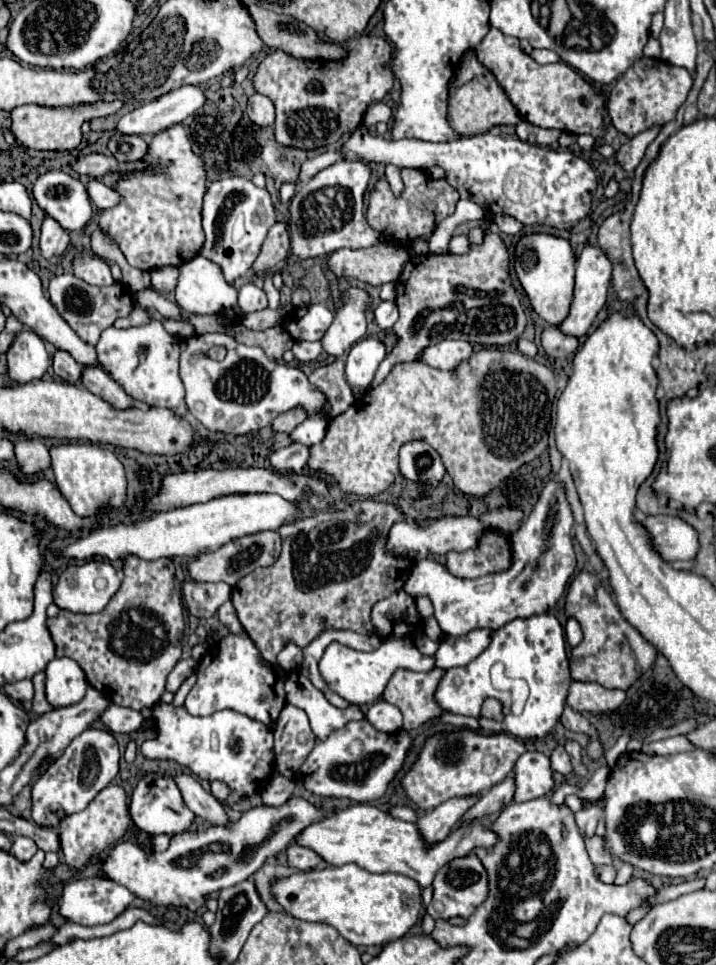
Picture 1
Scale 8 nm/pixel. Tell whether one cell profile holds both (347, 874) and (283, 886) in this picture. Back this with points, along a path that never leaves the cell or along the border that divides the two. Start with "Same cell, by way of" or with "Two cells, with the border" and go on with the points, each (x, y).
Same cell, by way of (315, 876)

